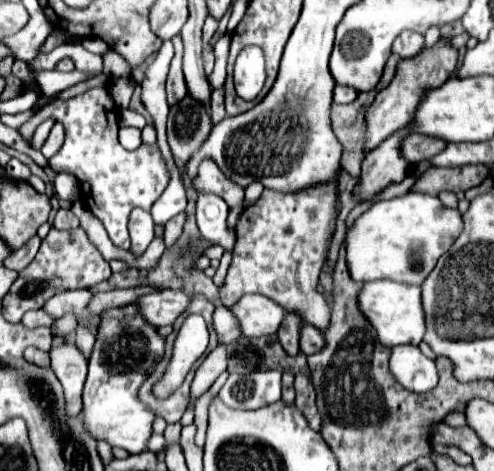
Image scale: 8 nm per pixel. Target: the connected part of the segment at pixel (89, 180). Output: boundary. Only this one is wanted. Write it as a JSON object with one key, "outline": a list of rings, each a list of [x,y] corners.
{"outline":[[[95,86],[69,100],[55,100],[41,108],[25,126],[19,128],[23,136],[33,134],[35,126],[43,118],[53,118],[65,126],[65,142],[61,150],[49,160],[55,172],[73,172],[81,184],[81,192],[89,210],[103,222],[111,242],[123,250],[131,250],[129,240],[129,214],[133,208],[151,210],[155,200],[163,194],[169,182],[169,172],[163,166],[163,158],[157,146],[140,146],[129,151],[117,140],[117,110],[107,86]]]}

